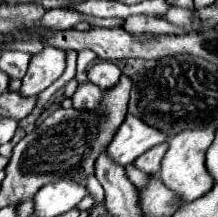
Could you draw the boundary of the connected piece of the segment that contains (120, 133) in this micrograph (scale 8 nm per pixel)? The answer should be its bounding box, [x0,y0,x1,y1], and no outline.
[107,115,167,165]

